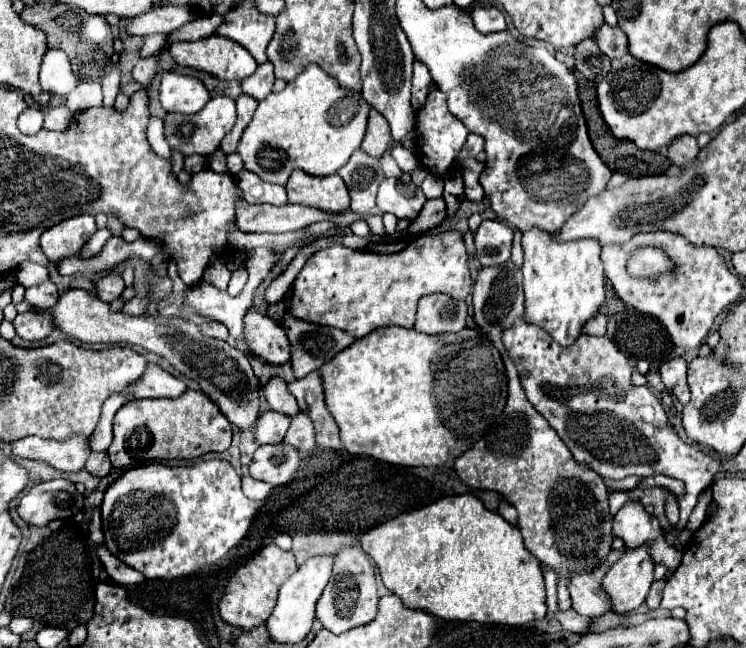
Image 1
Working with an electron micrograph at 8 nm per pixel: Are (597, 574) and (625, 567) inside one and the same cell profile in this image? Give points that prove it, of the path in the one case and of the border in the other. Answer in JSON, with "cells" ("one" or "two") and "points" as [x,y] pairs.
{"cells":"two","points":[[614,613],[611,600],[603,589],[602,580],[611,568],[611,565],[614,565],[621,559],[628,550]]}

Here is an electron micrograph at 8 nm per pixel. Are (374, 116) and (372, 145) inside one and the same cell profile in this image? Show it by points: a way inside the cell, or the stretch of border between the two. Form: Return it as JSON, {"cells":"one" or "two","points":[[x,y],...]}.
{"cells":"one","points":[[376,132]]}

